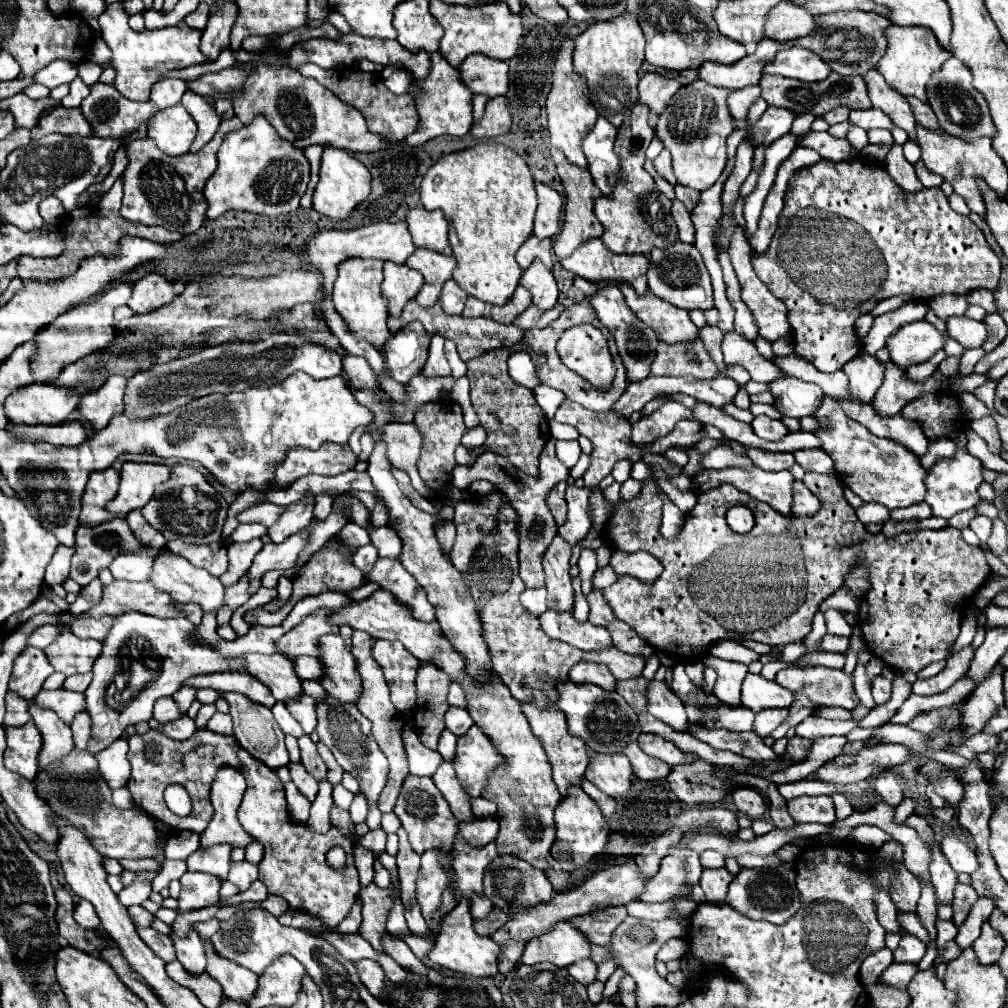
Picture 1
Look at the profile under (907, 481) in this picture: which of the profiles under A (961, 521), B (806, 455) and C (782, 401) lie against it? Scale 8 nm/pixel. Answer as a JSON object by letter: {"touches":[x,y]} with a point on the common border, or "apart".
{"A":"apart","B":{"touches":[831,458]},"C":{"touches":[819,407]}}

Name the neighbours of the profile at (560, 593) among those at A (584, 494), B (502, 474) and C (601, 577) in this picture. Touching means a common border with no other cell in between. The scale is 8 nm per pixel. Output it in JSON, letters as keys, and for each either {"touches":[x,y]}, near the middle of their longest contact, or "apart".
{"A":{"touches":[563,540]},"B":{"touches":[541,561]},"C":"apart"}

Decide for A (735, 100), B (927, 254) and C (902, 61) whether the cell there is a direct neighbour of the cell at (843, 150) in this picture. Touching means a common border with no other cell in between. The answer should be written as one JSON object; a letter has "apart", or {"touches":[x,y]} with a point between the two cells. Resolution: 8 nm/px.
{"A":"apart","B":{"touches":[840,160]},"C":"apart"}

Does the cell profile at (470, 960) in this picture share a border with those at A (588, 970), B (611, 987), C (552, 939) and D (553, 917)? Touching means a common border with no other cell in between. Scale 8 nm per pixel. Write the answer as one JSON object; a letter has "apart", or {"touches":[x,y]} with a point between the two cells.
{"A":"apart","B":"apart","C":"apart","D":{"touches":[498,954]}}

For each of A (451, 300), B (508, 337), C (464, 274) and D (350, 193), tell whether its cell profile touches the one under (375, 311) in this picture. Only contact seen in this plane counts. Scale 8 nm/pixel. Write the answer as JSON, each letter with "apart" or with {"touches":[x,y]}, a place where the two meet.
{"A":"apart","B":{"touches":[388,324]},"C":"apart","D":"apart"}

